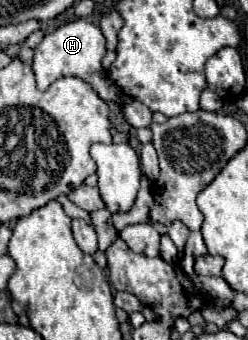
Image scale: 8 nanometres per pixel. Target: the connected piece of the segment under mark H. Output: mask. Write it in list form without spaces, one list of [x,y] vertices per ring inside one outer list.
[[[74,20],[68,24],[62,24],[56,28],[56,32],[46,34],[44,40],[36,46],[34,50],[34,60],[32,60],[32,70],[36,76],[36,86],[38,90],[46,90],[54,80],[62,76],[78,76],[86,80],[102,100],[116,100],[120,92],[108,92],[108,82],[106,74],[102,70],[102,56],[106,54],[106,38],[102,36],[100,28],[94,26],[88,20]]]

